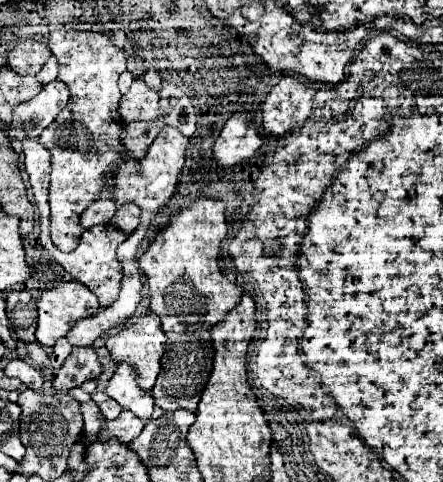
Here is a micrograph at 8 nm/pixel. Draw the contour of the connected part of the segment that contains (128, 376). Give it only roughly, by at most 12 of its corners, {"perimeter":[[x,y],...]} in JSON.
{"perimeter":[[119,364],[105,388],[123,410],[151,420],[153,396],[137,388],[137,374]]}

